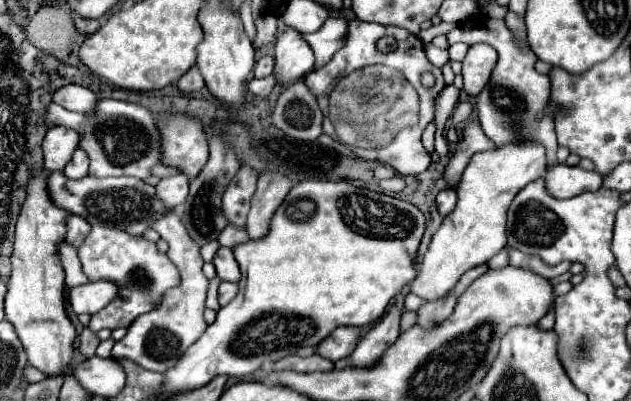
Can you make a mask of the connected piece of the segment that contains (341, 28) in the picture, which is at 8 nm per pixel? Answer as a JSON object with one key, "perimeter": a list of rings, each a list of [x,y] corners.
{"perimeter":[[[337,16],[337,18],[329,18],[321,30],[317,30],[313,34],[303,34],[315,52],[313,70],[319,70],[321,66],[325,66],[333,58],[333,54],[345,46],[347,28],[349,28],[349,20],[343,16]]]}

